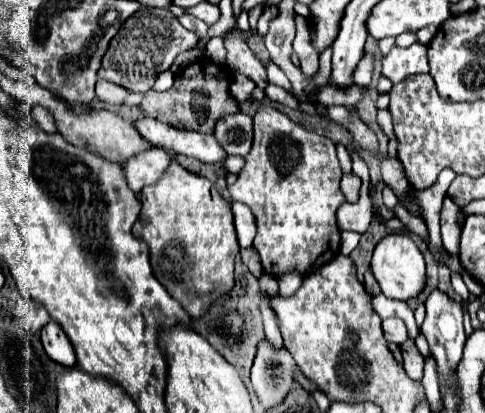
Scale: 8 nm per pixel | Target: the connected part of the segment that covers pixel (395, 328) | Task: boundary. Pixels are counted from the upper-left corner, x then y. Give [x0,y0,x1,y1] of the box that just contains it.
[382,318,408,346]

